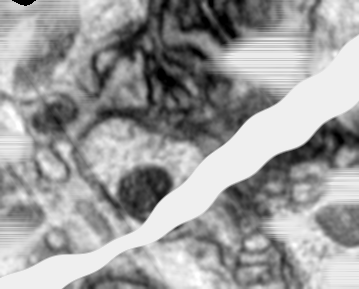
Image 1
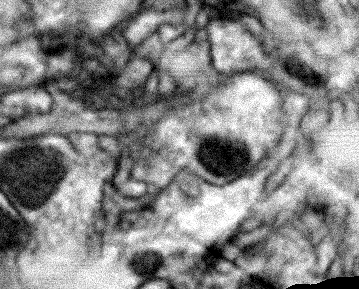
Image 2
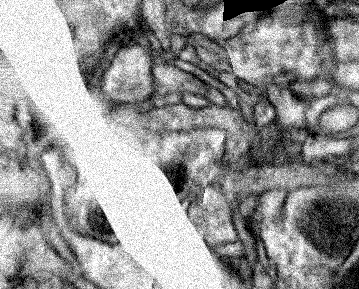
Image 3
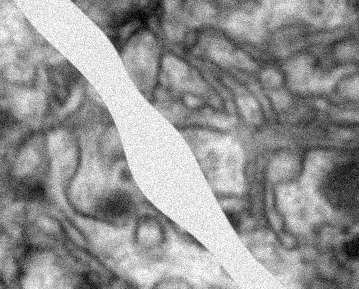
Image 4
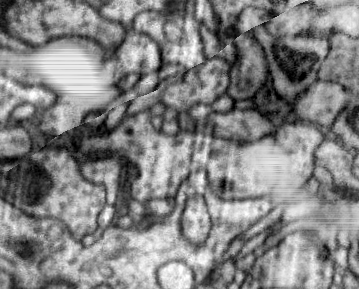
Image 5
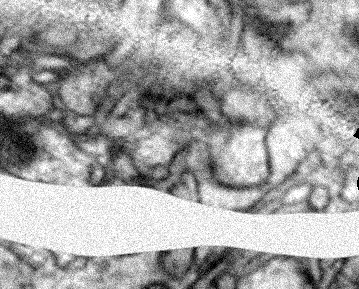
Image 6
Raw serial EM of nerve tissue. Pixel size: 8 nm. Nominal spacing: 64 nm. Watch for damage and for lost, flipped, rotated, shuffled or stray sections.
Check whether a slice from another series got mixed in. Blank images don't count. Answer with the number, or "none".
none

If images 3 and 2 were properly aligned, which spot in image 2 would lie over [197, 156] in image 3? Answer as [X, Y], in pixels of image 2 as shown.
[186, 140]

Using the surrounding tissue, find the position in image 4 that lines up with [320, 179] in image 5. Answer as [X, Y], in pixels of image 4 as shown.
[31, 189]

